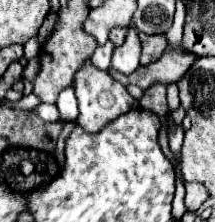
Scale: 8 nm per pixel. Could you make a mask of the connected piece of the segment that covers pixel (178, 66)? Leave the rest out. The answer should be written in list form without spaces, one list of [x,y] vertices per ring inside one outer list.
[[[178,45],[178,47],[168,47],[158,61],[154,61],[148,67],[138,67],[132,75],[120,75],[112,69],[110,75],[122,85],[134,83],[140,85],[142,89],[148,89],[154,83],[170,85],[170,83],[178,83],[178,77],[182,77],[192,67],[192,61],[196,59],[198,57],[194,53],[188,53],[186,49],[182,49],[182,45]]]

